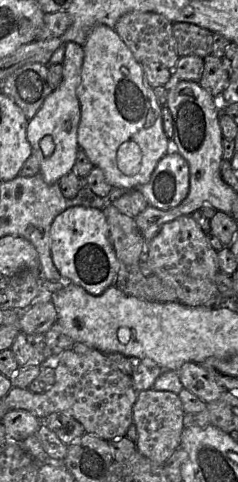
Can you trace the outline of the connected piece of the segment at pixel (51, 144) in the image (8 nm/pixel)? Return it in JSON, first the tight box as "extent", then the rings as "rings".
{"extent":[27,43,84,184],"rings":[[[75,43],[65,44],[62,63],[63,76],[60,85],[44,100],[41,108],[27,125],[27,139],[40,163],[40,174],[48,184],[58,183],[60,178],[72,172],[79,151],[77,131],[81,118],[80,102],[76,89],[80,83],[84,47]]]}

